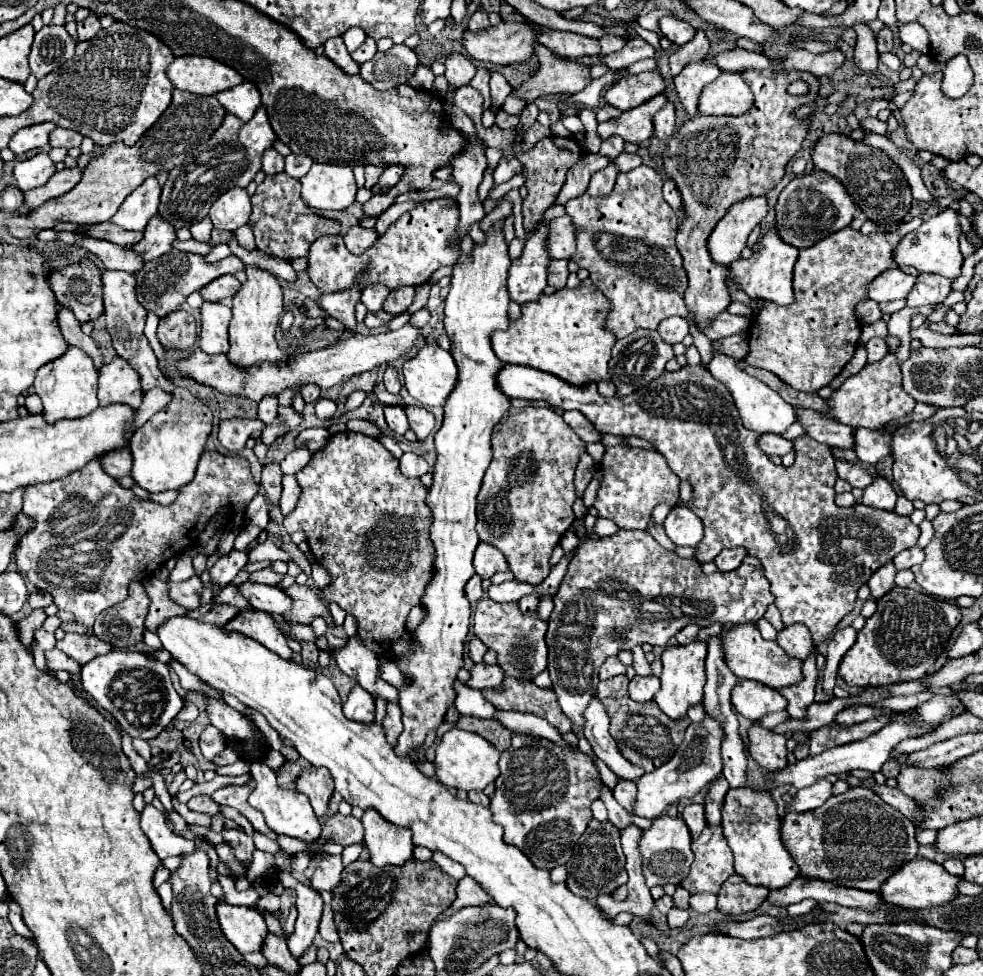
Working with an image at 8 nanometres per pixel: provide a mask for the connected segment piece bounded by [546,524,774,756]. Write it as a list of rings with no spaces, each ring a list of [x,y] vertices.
[[[580,524],[578,536],[584,538],[584,544],[568,564],[568,572],[558,588],[558,594],[554,596],[554,610],[548,620],[548,672],[556,700],[562,712],[570,718],[572,732],[578,736],[578,748],[584,754],[594,756],[588,740],[582,738],[584,710],[594,698],[598,686],[598,668],[606,658],[642,644],[666,646],[668,640],[688,624],[706,628],[714,622],[720,622],[724,626],[758,622],[764,616],[766,608],[774,602],[774,596],[762,568],[742,564],[734,572],[714,572],[712,576],[706,576],[698,560],[680,558],[670,550],[664,550],[646,530],[618,530],[614,536],[586,538],[586,528]]]

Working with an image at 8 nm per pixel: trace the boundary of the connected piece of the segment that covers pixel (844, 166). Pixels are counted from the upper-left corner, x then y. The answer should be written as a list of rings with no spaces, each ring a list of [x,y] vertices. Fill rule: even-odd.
[[[824,134],[812,150],[812,160],[818,170],[828,172],[846,186],[846,192],[852,196],[854,204],[866,214],[868,220],[878,224],[880,230],[896,232],[902,222],[910,220],[910,208],[914,200],[910,194],[910,186],[904,178],[904,172],[886,152],[864,142],[854,142],[852,138],[842,134]],[[854,154],[856,164],[852,164]]]

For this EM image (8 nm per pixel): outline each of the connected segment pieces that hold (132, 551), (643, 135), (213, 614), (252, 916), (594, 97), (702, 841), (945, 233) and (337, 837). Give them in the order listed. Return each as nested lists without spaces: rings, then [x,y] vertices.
[[[204,450],[196,468],[196,476],[192,478],[192,482],[188,482],[188,486],[182,486],[178,490],[178,498],[168,506],[138,502],[132,490],[122,488],[100,468],[100,462],[90,462],[88,466],[84,466],[84,470],[68,474],[68,478],[26,488],[22,512],[36,520],[36,528],[18,542],[16,564],[20,574],[28,578],[38,590],[52,594],[54,604],[60,610],[72,612],[80,624],[92,630],[96,616],[106,608],[122,602],[132,582],[144,582],[152,578],[166,560],[178,558],[180,552],[184,552],[188,546],[192,548],[200,532],[204,532],[204,528],[216,516],[224,516],[226,508],[228,518],[244,512],[256,492],[258,484],[250,474],[248,460],[242,456],[220,454],[216,450]]]
[[[658,94],[652,100],[648,100],[646,104],[632,108],[632,110],[626,110],[614,120],[598,124],[598,136],[602,140],[606,140],[610,136],[620,136],[626,142],[638,142],[640,144],[642,140],[652,136],[652,130],[654,130],[652,118],[664,104],[666,104],[666,96]]]
[[[220,604],[220,606],[212,606],[204,616],[200,616],[198,620],[200,622],[208,622],[208,624],[214,624],[214,626],[226,626],[226,622],[230,622],[240,610],[236,606],[230,606],[230,604]]]
[[[218,902],[216,904],[216,916],[218,916],[218,922],[220,922],[224,936],[228,938],[228,942],[232,942],[236,946],[238,952],[260,952],[262,950],[262,942],[264,942],[264,936],[268,934],[268,928],[266,928],[266,922],[258,910]]]
[[[609,70],[600,78],[593,79],[591,83],[581,92],[567,98],[566,103],[579,103],[586,106],[587,108],[596,109],[600,103],[605,86],[612,85],[614,79],[614,71]]]
[[[706,824],[702,834],[692,842],[694,862],[688,878],[680,882],[690,894],[712,892],[718,894],[720,886],[734,872],[734,856],[722,834],[722,826]]]
[[[952,208],[928,218],[918,230],[906,234],[896,248],[892,250],[894,262],[898,266],[914,266],[920,272],[930,272],[930,274],[940,274],[944,278],[956,280],[962,270],[962,254],[958,248],[958,236],[961,234],[959,218]]]
[[[336,814],[332,818],[326,818],[326,826],[322,828],[320,838],[311,842],[312,844],[324,845],[327,842],[334,841],[343,847],[356,843],[363,843],[364,830],[362,822],[356,820],[354,816],[342,816]]]

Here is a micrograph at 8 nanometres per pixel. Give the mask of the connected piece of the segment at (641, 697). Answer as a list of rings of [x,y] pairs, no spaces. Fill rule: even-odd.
[[[634,676],[628,686],[628,694],[636,702],[650,702],[654,694],[660,690],[660,680],[656,676]]]

